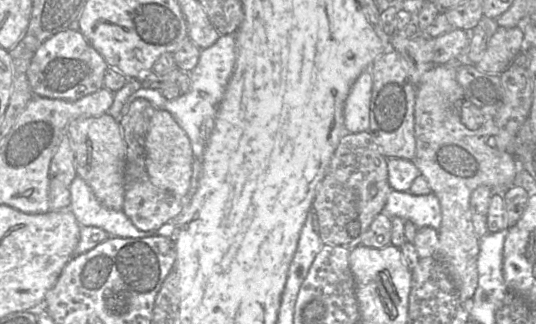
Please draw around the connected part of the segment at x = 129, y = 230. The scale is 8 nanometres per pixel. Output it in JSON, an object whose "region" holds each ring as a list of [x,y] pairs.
{"region":[[[76,176],[69,187],[71,193],[70,210],[81,226],[98,227],[111,237],[145,238],[154,236],[172,237],[174,222],[167,222],[157,231],[139,230],[123,210],[112,210],[103,206],[90,186],[80,176]]]}

